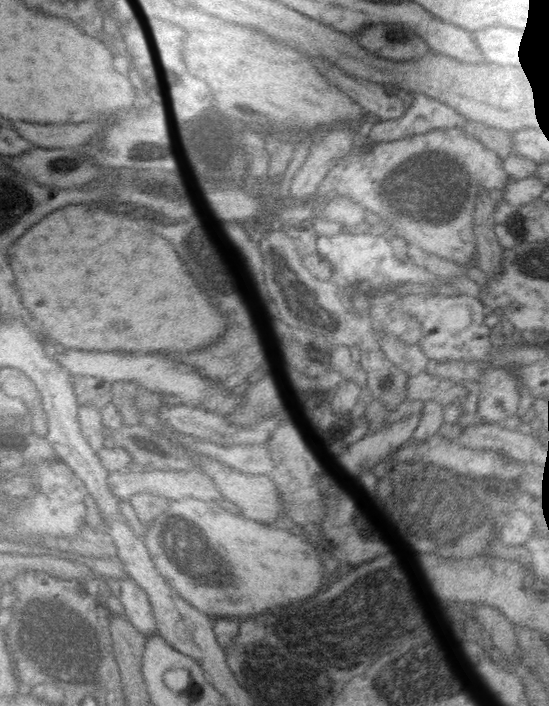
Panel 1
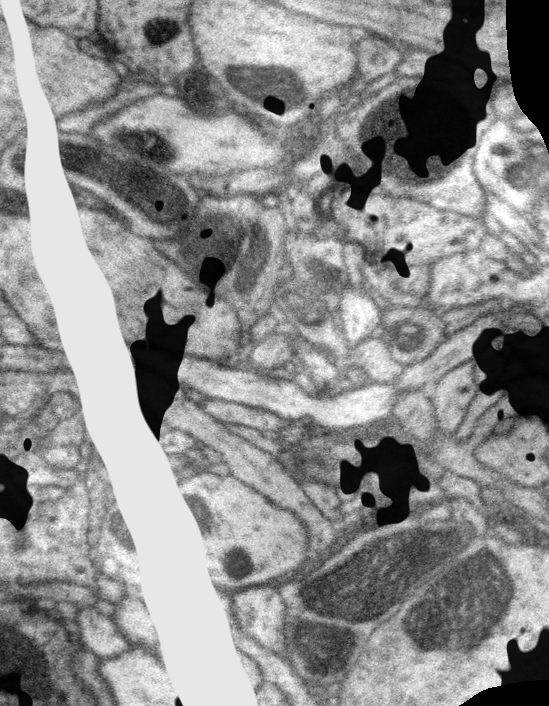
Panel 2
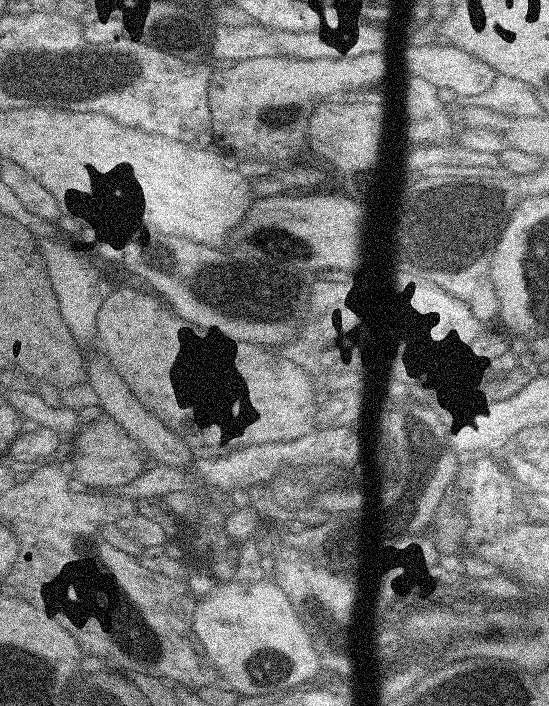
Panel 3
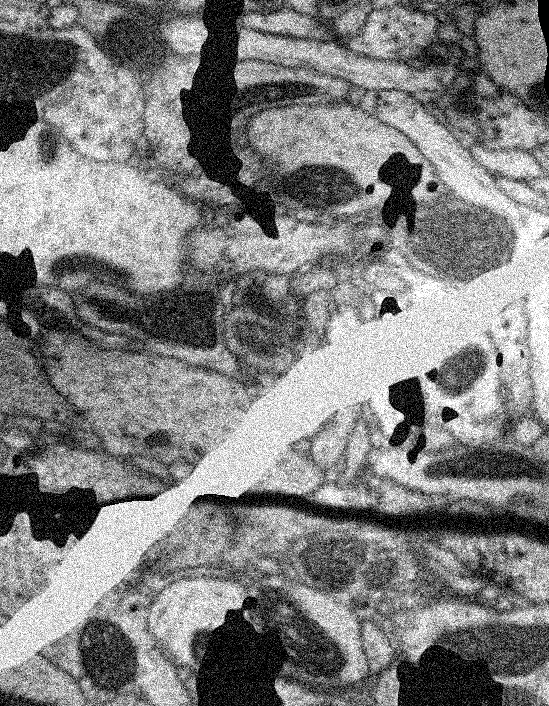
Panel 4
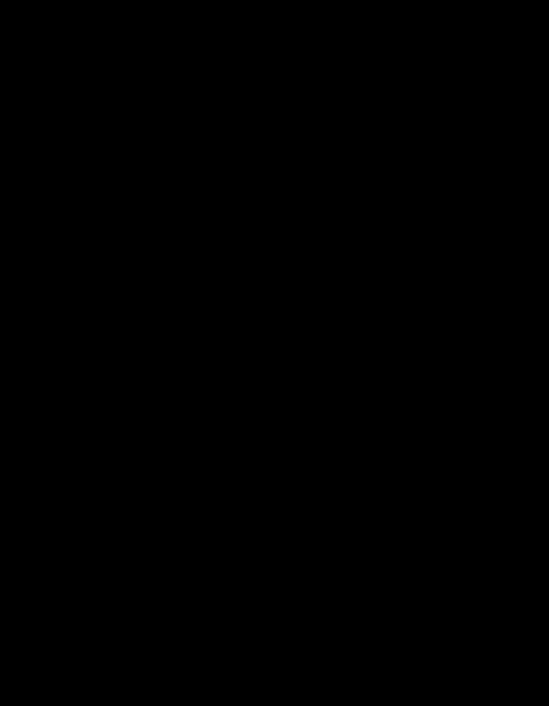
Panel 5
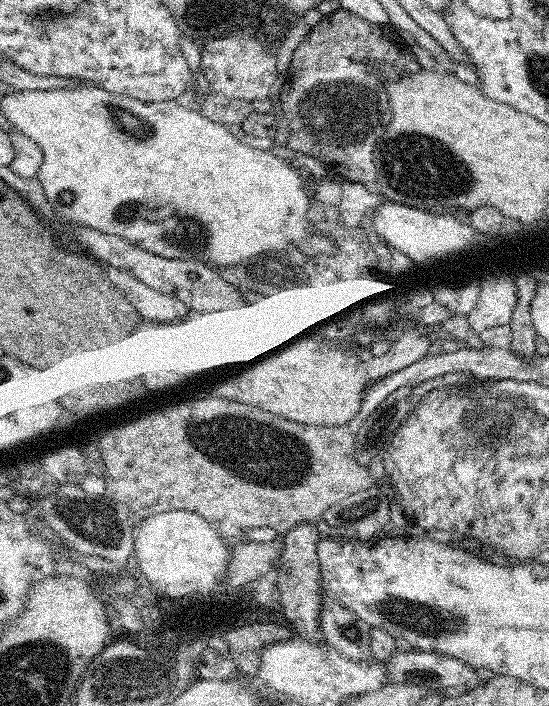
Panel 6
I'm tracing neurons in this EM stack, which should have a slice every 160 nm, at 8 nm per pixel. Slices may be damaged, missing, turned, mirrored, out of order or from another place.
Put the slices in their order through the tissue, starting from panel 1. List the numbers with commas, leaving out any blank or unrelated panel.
1, 2, 3, 4, 6

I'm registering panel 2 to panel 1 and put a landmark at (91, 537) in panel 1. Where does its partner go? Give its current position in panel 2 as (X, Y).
(46, 542)

